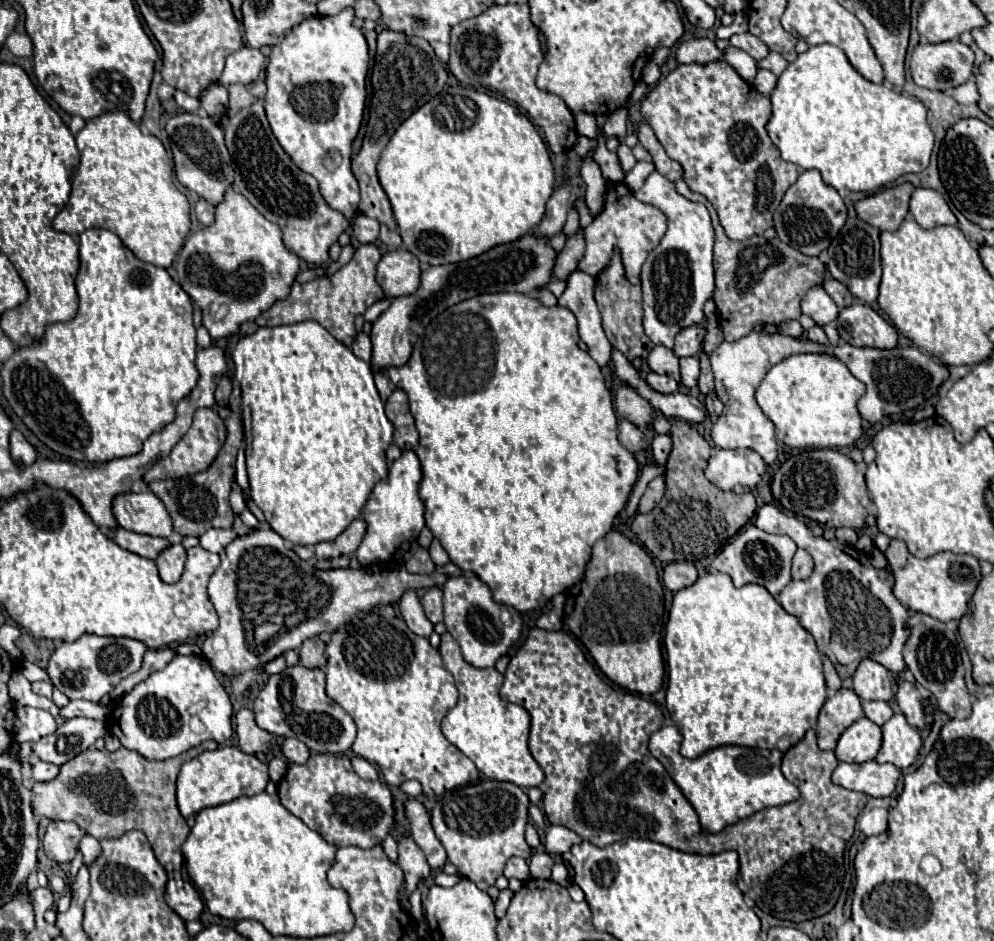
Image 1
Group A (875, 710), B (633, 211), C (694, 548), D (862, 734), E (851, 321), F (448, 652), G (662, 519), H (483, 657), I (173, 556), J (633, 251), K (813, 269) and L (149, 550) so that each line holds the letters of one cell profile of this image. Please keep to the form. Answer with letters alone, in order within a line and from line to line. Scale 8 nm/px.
A
B J
C G
D
E
F
H
I
K
L

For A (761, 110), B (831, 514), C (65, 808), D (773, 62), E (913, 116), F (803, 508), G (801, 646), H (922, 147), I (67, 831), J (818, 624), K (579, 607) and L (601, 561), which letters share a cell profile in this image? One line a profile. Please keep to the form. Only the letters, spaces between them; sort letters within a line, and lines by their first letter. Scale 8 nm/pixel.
A
B F
C
D
E H
G
I
J
K L

